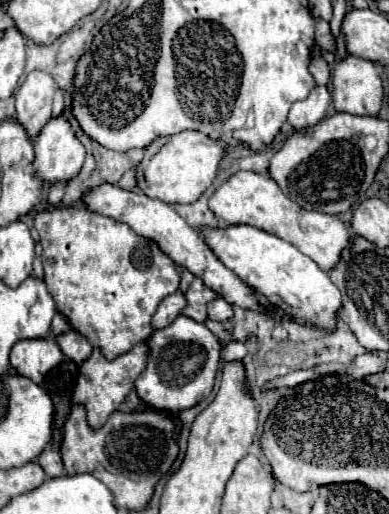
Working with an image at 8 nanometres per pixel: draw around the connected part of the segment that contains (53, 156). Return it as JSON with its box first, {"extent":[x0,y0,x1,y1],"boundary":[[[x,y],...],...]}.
{"extent":[33,117,85,183],"boundary":[[[55,117],[33,141],[35,177],[41,183],[67,183],[79,175],[85,159],[85,147],[77,141],[67,119]]]}

